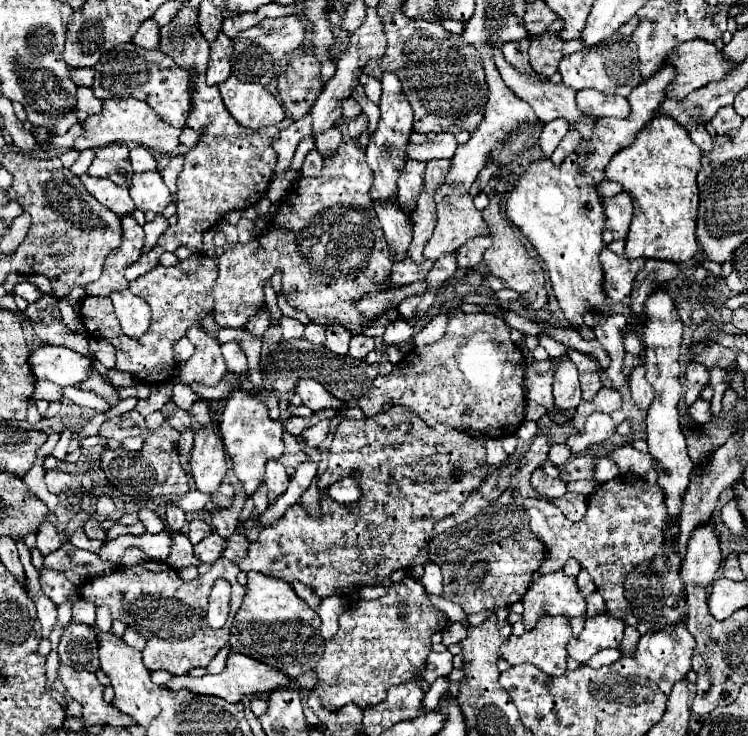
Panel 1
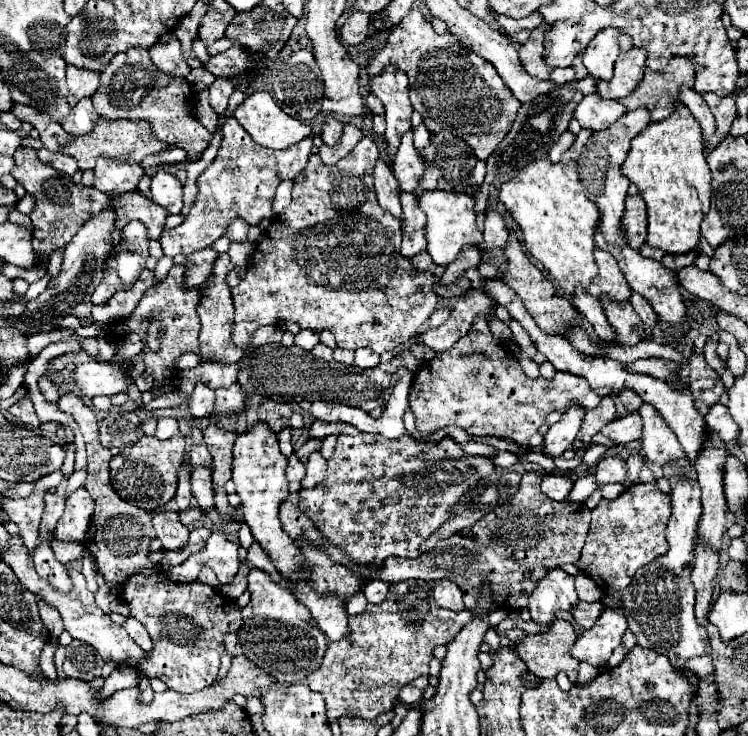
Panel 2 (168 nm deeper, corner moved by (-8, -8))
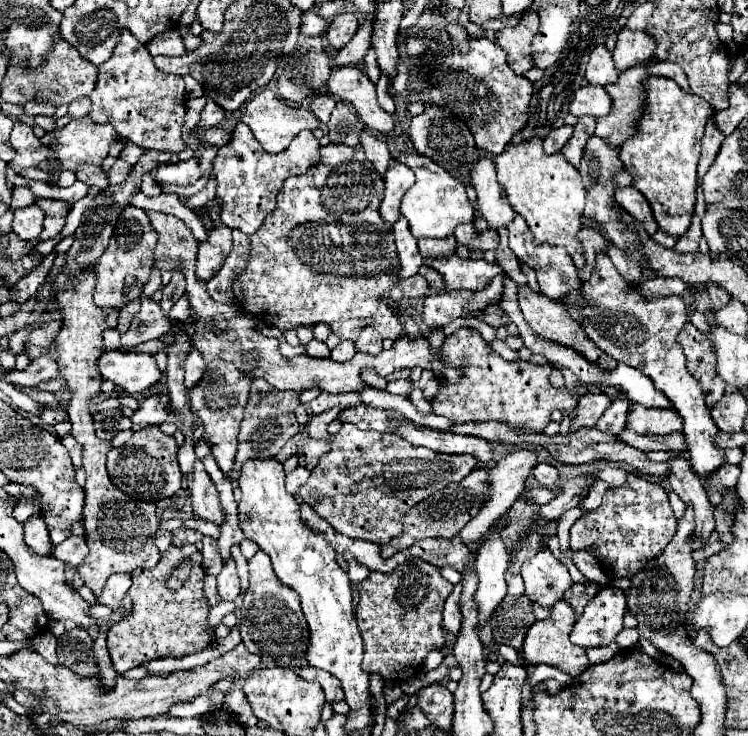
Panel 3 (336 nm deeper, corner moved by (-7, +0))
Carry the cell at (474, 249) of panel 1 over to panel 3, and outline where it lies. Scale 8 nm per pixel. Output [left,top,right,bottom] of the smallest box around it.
[471,156,515,230]

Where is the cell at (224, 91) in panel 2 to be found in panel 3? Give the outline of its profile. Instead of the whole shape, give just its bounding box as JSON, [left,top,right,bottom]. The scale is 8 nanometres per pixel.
[197,100,225,132]

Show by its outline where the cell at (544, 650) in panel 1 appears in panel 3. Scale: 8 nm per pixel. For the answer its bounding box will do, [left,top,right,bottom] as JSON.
[523,600,589,676]

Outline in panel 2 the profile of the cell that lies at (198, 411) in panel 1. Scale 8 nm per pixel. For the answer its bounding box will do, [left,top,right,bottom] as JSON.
[190,384,214,418]

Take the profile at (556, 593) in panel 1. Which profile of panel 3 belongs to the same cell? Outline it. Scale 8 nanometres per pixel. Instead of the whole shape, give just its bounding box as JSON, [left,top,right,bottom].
[521,548,573,608]

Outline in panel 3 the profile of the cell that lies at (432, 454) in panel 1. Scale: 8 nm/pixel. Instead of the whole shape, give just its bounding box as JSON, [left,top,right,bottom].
[299,424,477,544]

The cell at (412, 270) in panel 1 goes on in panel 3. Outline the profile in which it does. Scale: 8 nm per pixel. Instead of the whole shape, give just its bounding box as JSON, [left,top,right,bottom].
[419,236,455,258]

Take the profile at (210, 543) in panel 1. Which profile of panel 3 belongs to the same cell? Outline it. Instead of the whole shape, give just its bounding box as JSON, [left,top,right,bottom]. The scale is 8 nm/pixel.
[219,558,239,602]

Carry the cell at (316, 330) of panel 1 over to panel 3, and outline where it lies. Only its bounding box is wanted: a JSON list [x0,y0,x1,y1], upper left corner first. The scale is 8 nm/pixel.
[305,340,329,358]

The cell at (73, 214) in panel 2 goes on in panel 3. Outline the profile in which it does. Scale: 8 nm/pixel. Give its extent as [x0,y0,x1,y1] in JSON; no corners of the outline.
[11,120,51,172]

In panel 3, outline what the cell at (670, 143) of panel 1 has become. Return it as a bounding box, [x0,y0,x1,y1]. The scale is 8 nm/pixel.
[619,76,713,238]

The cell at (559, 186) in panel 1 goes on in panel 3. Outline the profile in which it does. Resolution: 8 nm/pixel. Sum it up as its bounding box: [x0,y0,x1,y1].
[495,140,585,268]

